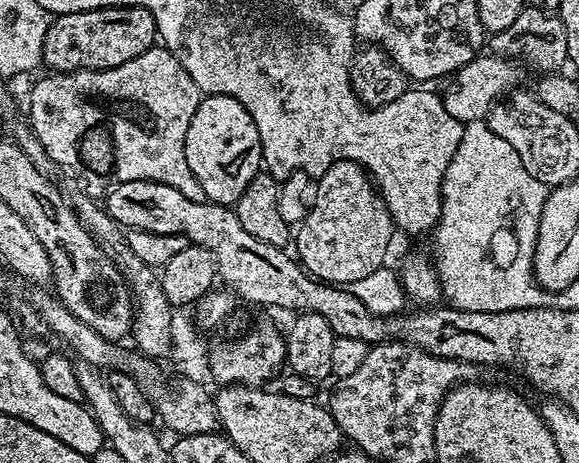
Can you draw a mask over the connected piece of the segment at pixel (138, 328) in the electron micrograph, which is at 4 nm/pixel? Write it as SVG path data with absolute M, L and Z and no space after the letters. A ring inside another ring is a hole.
M78 194L72 198L72 205L76 216L85 224L87 230L98 239L104 247L104 252L114 261L118 267L118 273L122 275L131 295L136 299L136 317L132 327L133 345L137 353L146 355L150 359L162 360L171 353L170 346L170 318L172 307L169 300L164 296L162 283L155 267L146 266L144 260L138 259L128 248L123 227L108 216L108 212L98 203L93 202L86 194Z

